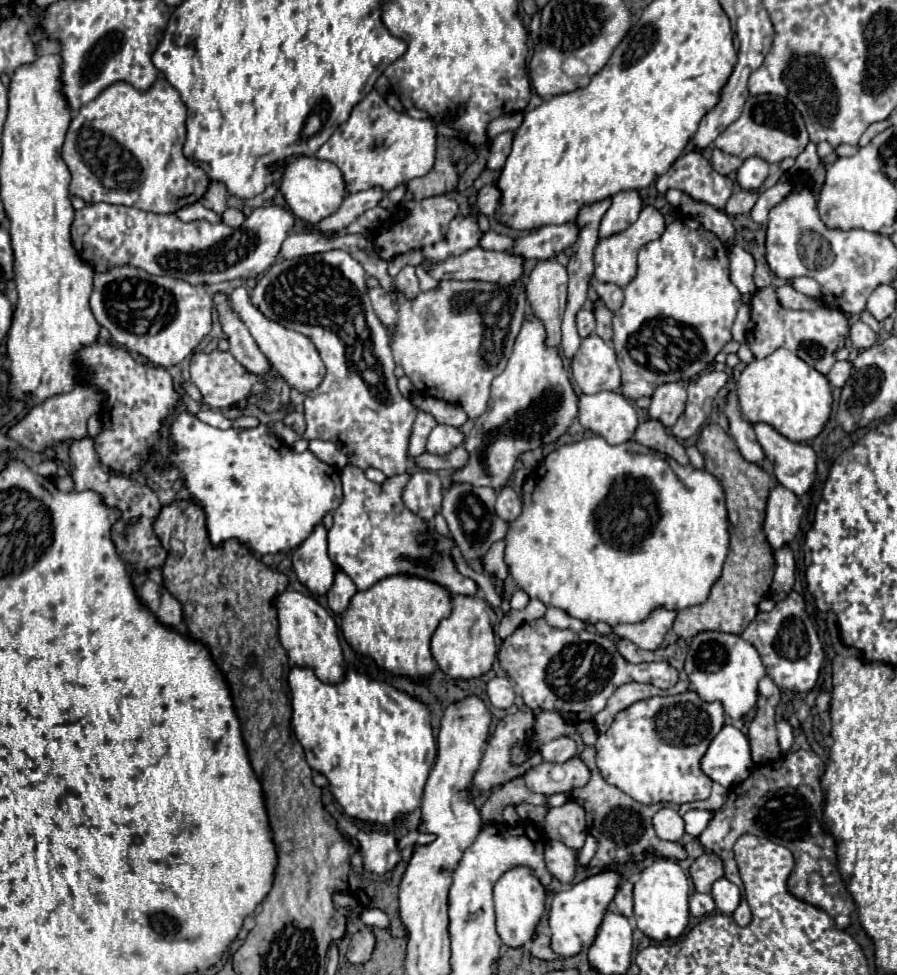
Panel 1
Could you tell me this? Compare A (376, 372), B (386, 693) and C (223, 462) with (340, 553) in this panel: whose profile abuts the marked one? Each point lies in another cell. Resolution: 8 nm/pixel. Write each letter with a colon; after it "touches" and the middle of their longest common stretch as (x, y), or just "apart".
A: touches (357, 466)
B: apart
C: touches (342, 493)

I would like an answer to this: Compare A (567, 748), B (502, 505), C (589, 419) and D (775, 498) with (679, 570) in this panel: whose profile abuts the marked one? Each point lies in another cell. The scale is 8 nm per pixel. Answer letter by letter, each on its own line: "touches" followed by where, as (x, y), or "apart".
A: apart
B: touches (520, 513)
C: touches (610, 443)
D: apart

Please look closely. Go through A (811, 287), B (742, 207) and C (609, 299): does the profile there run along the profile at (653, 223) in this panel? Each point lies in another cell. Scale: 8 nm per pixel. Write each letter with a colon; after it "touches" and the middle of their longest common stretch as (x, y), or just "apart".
A: apart
B: apart
C: touches (611, 283)

